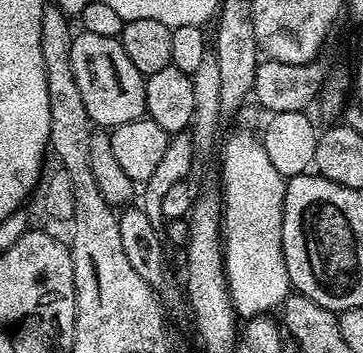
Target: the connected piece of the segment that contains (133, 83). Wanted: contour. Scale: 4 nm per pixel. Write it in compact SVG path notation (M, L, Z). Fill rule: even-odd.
M78 31L71 42L71 71L75 73L75 82L79 86L79 95L83 97L83 106L87 106L87 114L98 129L112 130L145 116L145 77L139 70L135 70L118 37Z

